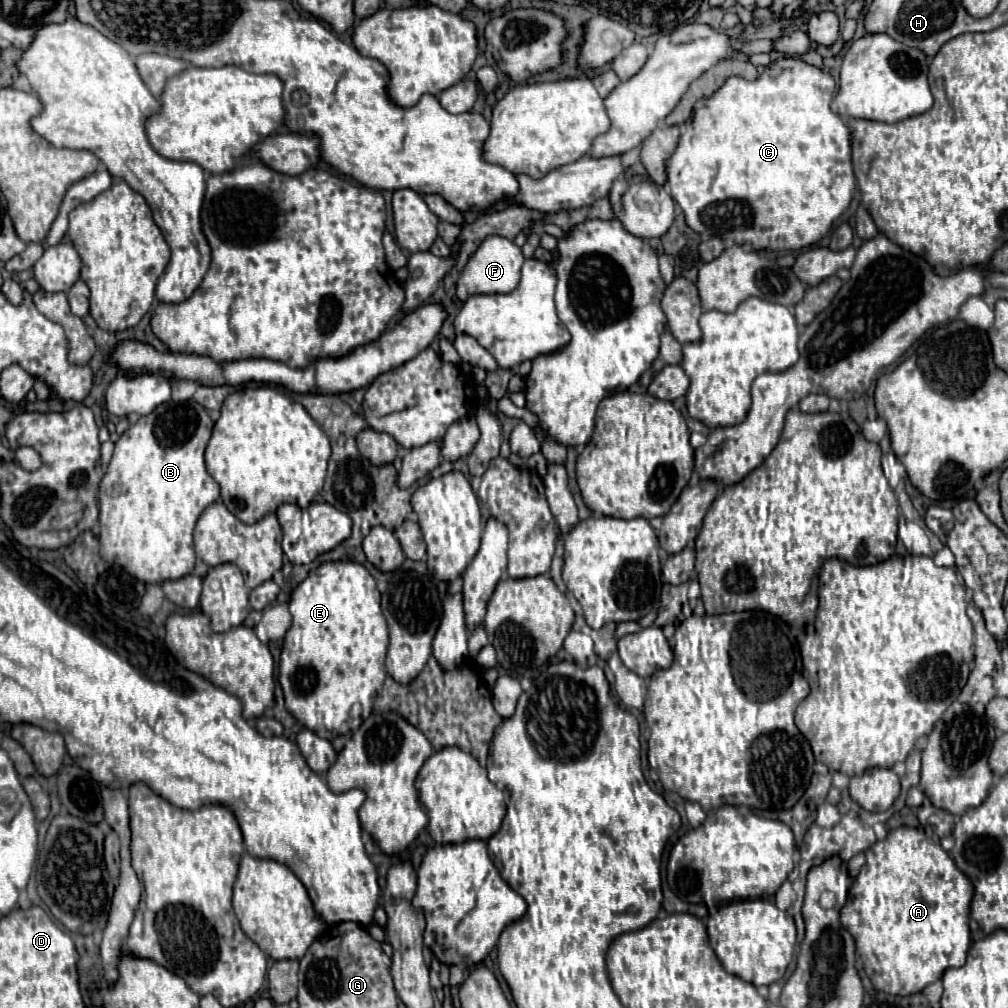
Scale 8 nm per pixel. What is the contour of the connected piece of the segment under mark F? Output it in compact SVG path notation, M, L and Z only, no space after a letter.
M493 234L491 238L485 238L479 250L469 258L465 264L459 280L457 280L457 298L465 302L473 294L507 294L515 290L521 278L521 266L523 266L523 252L519 246L515 246L509 238Z

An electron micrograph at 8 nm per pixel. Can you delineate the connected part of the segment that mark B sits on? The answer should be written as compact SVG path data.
M195 400L189 402L165 402L161 404L155 412L151 412L149 416L141 416L133 426L129 426L123 436L115 442L115 450L113 450L113 458L109 462L109 468L99 484L99 502L101 502L101 516L99 516L99 554L103 560L107 562L115 562L121 568L125 568L131 576L139 578L141 582L165 582L165 580L175 580L181 578L185 574L193 572L193 564L195 564L195 550L193 550L193 526L199 518L199 514L213 504L215 500L219 500L219 484L211 478L211 474L205 468L205 460L203 460L203 452L205 446L211 438L213 432L213 420L209 418L209 412L197 404Z

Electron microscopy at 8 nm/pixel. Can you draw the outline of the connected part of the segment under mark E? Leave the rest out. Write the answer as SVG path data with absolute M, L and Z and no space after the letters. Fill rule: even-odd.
M325 562L313 568L291 594L289 612L293 622L283 640L277 680L285 696L285 708L321 738L333 740L349 732L349 708L353 702L361 702L365 714L369 714L383 686L387 676L385 652L389 646L389 632L379 598L375 578L357 562Z

